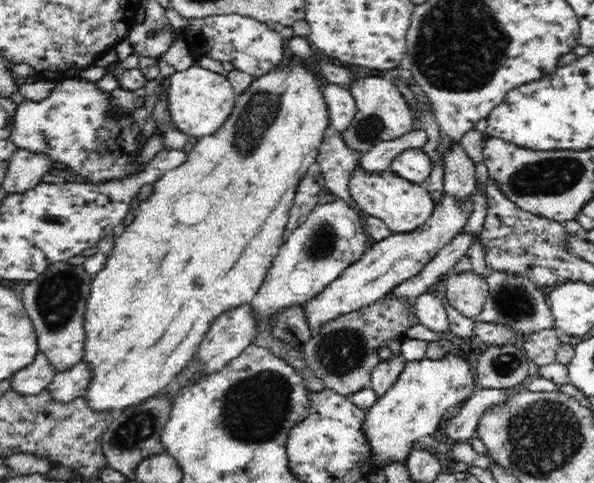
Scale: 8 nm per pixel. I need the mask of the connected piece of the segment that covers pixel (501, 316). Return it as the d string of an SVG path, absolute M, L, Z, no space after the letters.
M491 269L488 270L485 280L486 302L483 303L482 312L478 318L474 318L475 320L504 326L518 342L539 330L556 328L548 293L544 288L537 286L536 282L521 274L508 274L503 270Z

